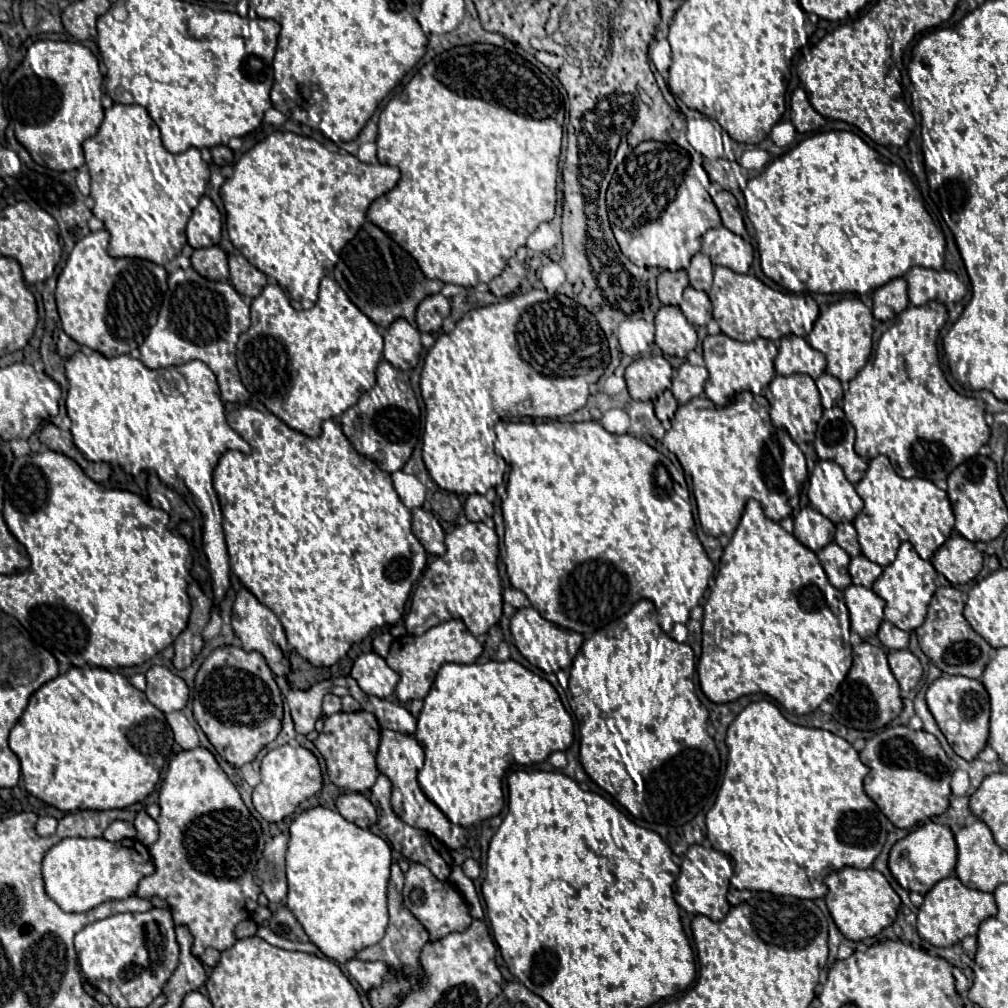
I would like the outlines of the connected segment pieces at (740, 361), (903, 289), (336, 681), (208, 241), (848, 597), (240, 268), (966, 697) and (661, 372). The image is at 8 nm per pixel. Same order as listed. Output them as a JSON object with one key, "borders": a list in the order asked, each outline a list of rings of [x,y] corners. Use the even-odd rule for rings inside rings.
{"borders":[[[[725,334],[707,336],[703,340],[703,356],[705,356],[705,366],[709,370],[709,378],[705,382],[705,394],[717,406],[727,404],[727,400],[733,394],[742,391],[761,394],[763,386],[767,386],[775,376],[773,360],[777,356],[777,346],[765,338],[757,338],[753,342],[739,342]]],[[[895,278],[887,282],[885,286],[875,290],[873,296],[873,316],[881,322],[893,320],[899,312],[903,312],[909,306],[907,296],[907,282],[903,278]]],[[[351,676],[323,680],[305,692],[289,690],[287,704],[297,734],[309,734],[315,728],[315,720],[321,714],[321,700],[325,694],[331,692],[338,692],[339,697],[347,695],[348,692],[357,702],[361,702],[361,688],[355,684]]],[[[203,196],[187,222],[187,242],[193,248],[207,248],[219,244],[219,240],[221,240],[221,214],[211,202],[211,198]]],[[[865,586],[845,588],[845,604],[851,616],[851,630],[861,638],[875,636],[883,620],[885,602]]],[[[229,254],[229,282],[233,288],[247,298],[255,298],[261,294],[267,284],[267,276],[259,272],[253,264],[249,264],[241,254]]],[[[941,676],[927,688],[927,706],[955,754],[965,760],[977,758],[989,736],[989,694],[985,686],[965,676]]],[[[663,356],[633,360],[625,370],[627,390],[633,400],[653,400],[659,392],[671,388],[671,364]]]]}

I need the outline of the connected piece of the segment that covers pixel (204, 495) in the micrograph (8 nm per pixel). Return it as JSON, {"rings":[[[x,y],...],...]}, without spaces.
{"rings":[[[81,350],[65,362],[65,374],[69,380],[67,414],[73,422],[73,442],[81,450],[81,454],[91,462],[117,462],[127,474],[133,476],[139,475],[145,468],[153,468],[165,486],[177,490],[185,498],[191,498],[201,510],[205,520],[203,550],[213,580],[213,608],[219,612],[219,604],[229,588],[229,554],[221,528],[221,508],[211,480],[221,454],[225,454],[227,450],[249,454],[251,446],[227,424],[215,374],[201,360],[149,370],[141,360],[131,358],[129,354],[107,358],[99,352],[89,352],[87,356]]]}

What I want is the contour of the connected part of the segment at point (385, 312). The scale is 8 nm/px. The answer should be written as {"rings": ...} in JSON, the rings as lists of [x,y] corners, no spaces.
{"rings":[[[365,222],[339,256],[341,260],[335,266],[335,280],[361,312],[381,328],[387,328],[393,320],[405,316],[413,324],[415,308],[427,296],[427,288],[423,286],[425,276],[417,262],[401,246],[397,246],[381,228]]]}

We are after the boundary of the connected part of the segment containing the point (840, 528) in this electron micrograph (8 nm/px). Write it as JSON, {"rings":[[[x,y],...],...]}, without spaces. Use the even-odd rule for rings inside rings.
{"rings":[[[841,522],[837,524],[837,532],[835,532],[835,542],[849,554],[849,556],[859,556],[861,548],[857,542],[857,532],[853,528],[851,522]]]}

